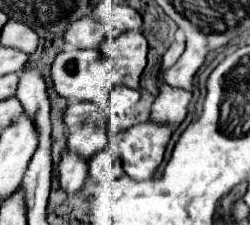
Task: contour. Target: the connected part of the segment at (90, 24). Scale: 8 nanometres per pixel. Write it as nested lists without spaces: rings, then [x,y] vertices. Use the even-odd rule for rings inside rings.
[[[83,17],[75,23],[69,25],[65,31],[65,41],[77,49],[97,49],[103,41],[103,31],[101,25],[93,17]]]

